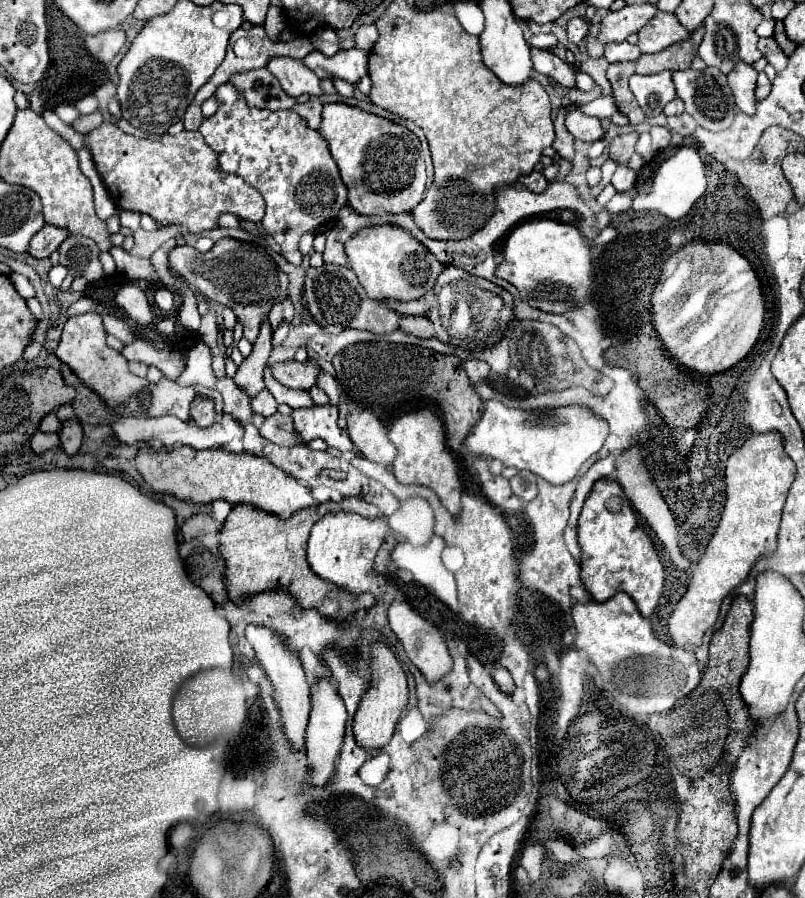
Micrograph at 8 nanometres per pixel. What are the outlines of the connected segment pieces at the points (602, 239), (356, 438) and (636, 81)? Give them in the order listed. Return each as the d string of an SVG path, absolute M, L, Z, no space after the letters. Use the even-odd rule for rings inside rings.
M608 226L607 228L603 229L601 234L598 236L597 239L592 241L592 246L605 246L606 244L615 240L618 236L618 232L612 226Z
M351 402L347 432L359 454L369 458L371 462L379 462L385 468L391 468L397 450L389 442L385 426L375 418L371 410L365 410Z
M669 70L657 74L633 74L633 78L629 78L629 88L647 118L659 116L665 104L675 98L675 86Z

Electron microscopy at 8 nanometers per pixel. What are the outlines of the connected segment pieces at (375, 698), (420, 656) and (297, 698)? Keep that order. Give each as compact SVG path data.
M375 644L371 668L373 668L373 684L371 684L371 690L363 696L363 700L357 708L357 714L355 714L355 722L353 722L355 738L367 750L389 742L389 738L393 736L395 724L407 704L407 678L401 670L401 664L397 662L397 658L393 656L393 652L387 646Z
M393 602L391 604L391 608L389 608L389 626L395 632L395 636L399 638L399 642L403 644L403 650L409 656L409 660L417 666L417 670L425 676L425 680L429 684L439 682L447 672L451 672L453 660L451 660L451 654L447 650L439 630L431 622L421 618L407 602Z
M251 624L245 628L245 636L253 644L253 648L257 652L257 660L265 668L265 672L273 684L273 700L281 710L285 736L295 752L303 752L305 750L305 730L309 724L309 708L311 706L309 706L309 684L307 684L305 672L301 668L301 662L297 660L295 654L289 654L285 650L285 642L281 642L281 638L277 640L277 636L269 632L269 628L259 628L259 626Z

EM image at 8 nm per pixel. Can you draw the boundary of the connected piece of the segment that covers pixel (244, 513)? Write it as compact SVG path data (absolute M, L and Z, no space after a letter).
M237 504L219 532L219 552L225 560L223 580L229 598L241 604L261 592L285 590L301 608L315 608L321 616L337 622L345 622L359 610L375 606L375 596L371 592L361 594L361 598L349 598L349 594L341 594L341 590L329 586L329 582L321 582L321 578L309 570L309 564L305 562L305 542L313 522L317 520L319 518L311 518L311 508L299 510L291 518L283 520L259 508Z

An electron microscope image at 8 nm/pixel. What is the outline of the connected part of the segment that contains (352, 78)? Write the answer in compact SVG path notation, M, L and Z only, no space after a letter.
M353 48L353 50L341 50L335 56L325 56L323 52L313 50L303 60L321 78L341 78L355 84L359 78L367 74L369 52Z

